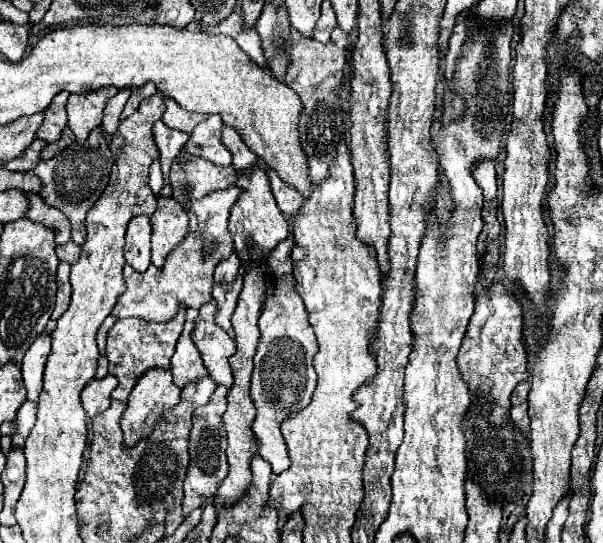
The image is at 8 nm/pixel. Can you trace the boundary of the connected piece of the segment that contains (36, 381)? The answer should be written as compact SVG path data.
M38 336L38 340L34 340L34 344L28 348L28 354L22 360L24 386L32 402L38 402L38 396L42 392L42 372L44 372L46 354L50 354L50 338Z

